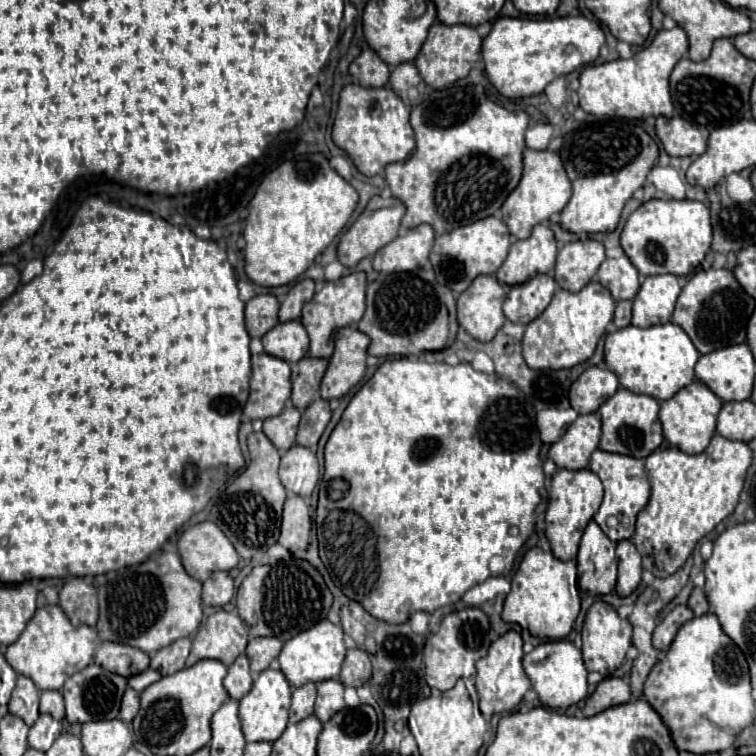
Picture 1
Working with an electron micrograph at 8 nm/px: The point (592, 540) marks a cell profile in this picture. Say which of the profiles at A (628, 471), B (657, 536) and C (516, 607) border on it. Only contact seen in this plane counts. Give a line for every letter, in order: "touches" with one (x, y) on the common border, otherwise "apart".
A: touches (604, 532)
B: apart
C: touches (577, 577)

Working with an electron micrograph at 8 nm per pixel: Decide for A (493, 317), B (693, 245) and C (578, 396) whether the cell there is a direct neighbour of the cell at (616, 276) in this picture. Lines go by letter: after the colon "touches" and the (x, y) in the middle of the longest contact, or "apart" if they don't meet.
A: apart
B: touches (632, 264)
C: apart

